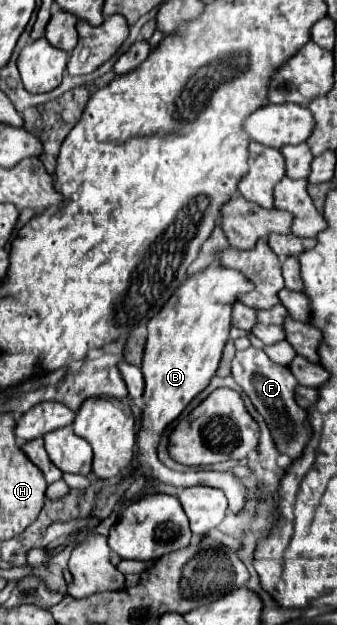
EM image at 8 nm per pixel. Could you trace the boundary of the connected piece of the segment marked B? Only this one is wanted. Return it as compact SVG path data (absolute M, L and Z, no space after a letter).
M207 266L205 270L189 276L169 298L169 304L165 304L165 308L161 308L161 312L149 320L149 336L141 366L145 376L145 410L137 434L135 462L138 466L149 465L150 477L158 482L184 488L215 486L223 490L229 500L229 514L239 514L247 502L247 488L239 478L235 478L231 472L217 470L170 470L157 460L157 444L165 426L173 422L201 390L207 388L209 380L217 372L223 346L229 340L233 304L239 300L239 294L251 290L251 280L237 270L223 266Z

